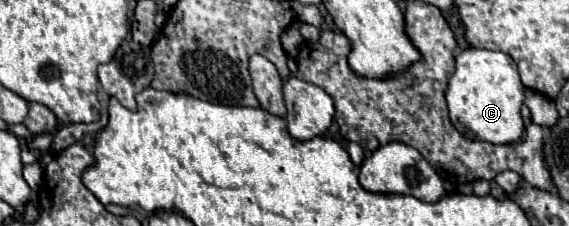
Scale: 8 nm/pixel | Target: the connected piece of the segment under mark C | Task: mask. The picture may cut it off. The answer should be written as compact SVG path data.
M465 49L455 57L455 73L449 79L445 97L449 105L451 123L463 133L471 135L479 141L489 143L515 143L523 133L523 119L521 119L521 105L523 105L525 87L517 73L517 63L501 51L485 51L485 49Z

